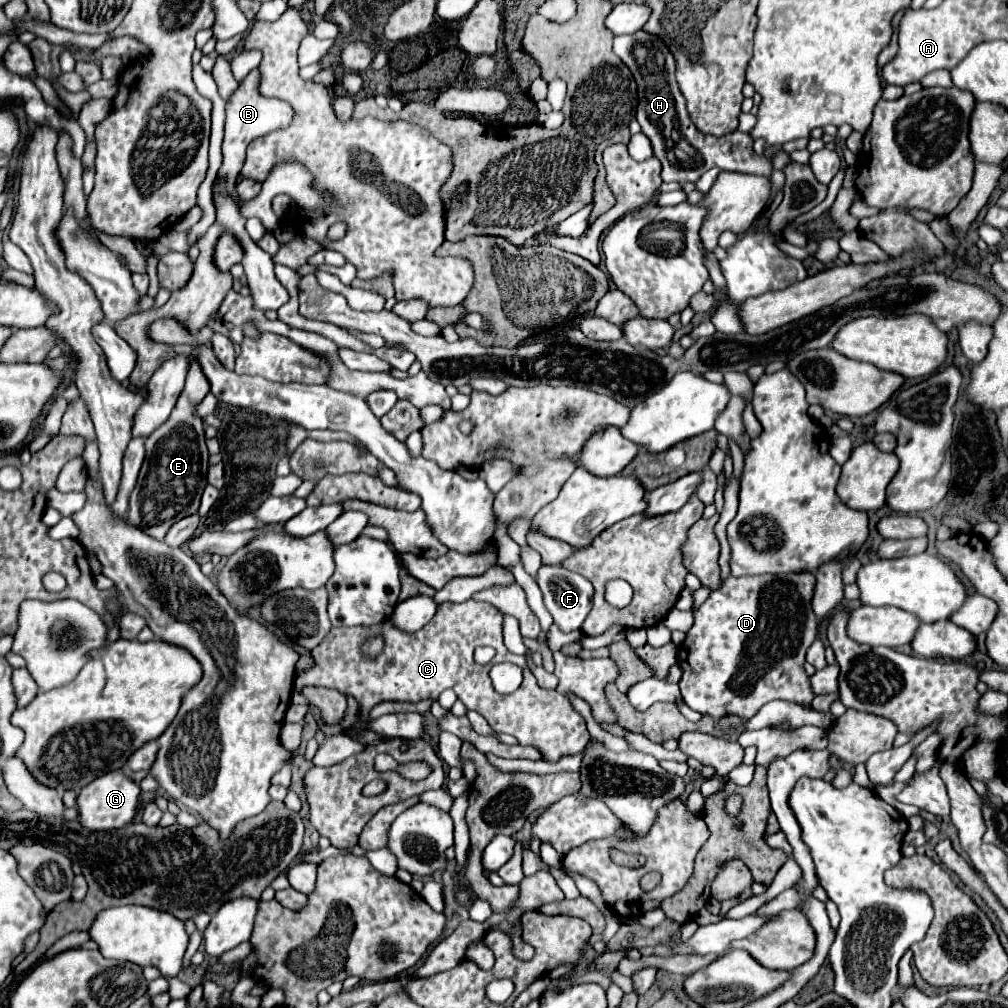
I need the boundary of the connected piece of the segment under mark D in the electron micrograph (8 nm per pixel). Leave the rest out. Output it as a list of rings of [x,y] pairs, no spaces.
[[[797,574],[729,576],[719,588],[719,594],[711,594],[703,606],[699,606],[699,612],[695,612],[695,624],[679,646],[679,666],[683,670],[679,686],[683,702],[713,720],[721,720],[729,714],[751,718],[763,704],[775,698],[795,704],[809,704],[813,700],[813,692],[809,692],[809,680],[803,664],[807,648],[817,638],[817,618],[809,608],[813,584],[815,576]]]

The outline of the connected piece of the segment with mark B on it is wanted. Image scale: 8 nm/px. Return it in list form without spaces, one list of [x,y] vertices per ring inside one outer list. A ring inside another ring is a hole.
[[[253,68],[241,82],[239,88],[231,94],[231,98],[227,100],[227,120],[225,120],[225,140],[223,140],[223,160],[233,160],[233,176],[229,176],[229,164],[221,166],[221,174],[227,178],[227,188],[229,192],[235,192],[235,182],[239,176],[239,168],[243,164],[245,158],[245,148],[247,144],[257,138],[263,136],[267,132],[273,132],[277,128],[285,128],[289,124],[289,120],[293,120],[293,110],[289,108],[289,104],[285,104],[283,100],[275,100],[275,98],[265,98],[259,94],[259,68]]]

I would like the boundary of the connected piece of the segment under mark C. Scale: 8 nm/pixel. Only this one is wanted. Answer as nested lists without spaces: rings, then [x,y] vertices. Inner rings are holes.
[[[467,600],[467,602],[461,602],[461,604],[455,604],[455,602],[443,602],[437,606],[437,614],[433,616],[433,620],[429,624],[425,624],[421,630],[413,632],[413,634],[405,634],[401,630],[397,630],[389,620],[385,624],[377,624],[377,626],[355,626],[355,628],[331,628],[329,634],[323,638],[323,642],[313,648],[313,656],[317,660],[317,666],[311,668],[309,672],[305,672],[303,676],[299,676],[295,680],[295,690],[301,690],[303,686],[327,686],[327,688],[339,688],[341,694],[345,696],[353,696],[359,704],[361,704],[361,728],[365,728],[365,722],[369,720],[367,712],[379,704],[379,702],[385,702],[385,700],[405,700],[405,702],[419,702],[423,698],[437,698],[445,688],[451,688],[455,690],[457,698],[467,706],[467,710],[475,710],[479,712],[487,722],[489,726],[493,728],[493,732],[505,732],[505,734],[511,734],[519,740],[519,744],[525,744],[525,746],[535,746],[543,752],[545,760],[557,760],[565,754],[577,754],[579,750],[585,748],[585,744],[589,742],[589,732],[587,732],[587,726],[585,726],[585,718],[573,710],[573,706],[569,704],[569,698],[567,696],[561,696],[557,690],[543,690],[539,684],[537,684],[537,678],[533,676],[533,672],[527,668],[527,662],[525,662],[525,656],[517,656],[517,654],[511,654],[505,644],[503,644],[503,614],[487,604],[487,602],[477,602],[477,600]],[[375,634],[383,634],[385,636],[385,648],[383,652],[375,658],[375,660],[367,660],[363,658],[359,646],[375,636]],[[477,646],[491,646],[497,650],[495,658],[481,666],[475,662],[473,658],[473,652]],[[497,662],[513,662],[517,666],[521,666],[523,670],[523,684],[513,692],[513,694],[497,694],[493,690],[493,684],[491,684],[491,678],[489,678],[489,670],[493,664]]]

